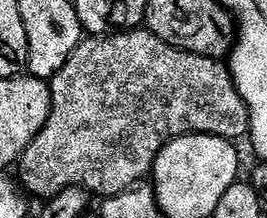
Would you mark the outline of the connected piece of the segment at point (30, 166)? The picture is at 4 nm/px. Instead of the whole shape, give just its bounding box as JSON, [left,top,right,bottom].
[19,28,251,200]

